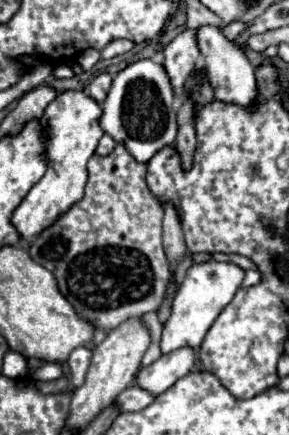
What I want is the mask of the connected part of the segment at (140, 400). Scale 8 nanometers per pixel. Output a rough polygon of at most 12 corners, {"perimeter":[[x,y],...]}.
{"perimeter":[[128,387],[116,397],[122,411],[142,411],[154,395]]}

